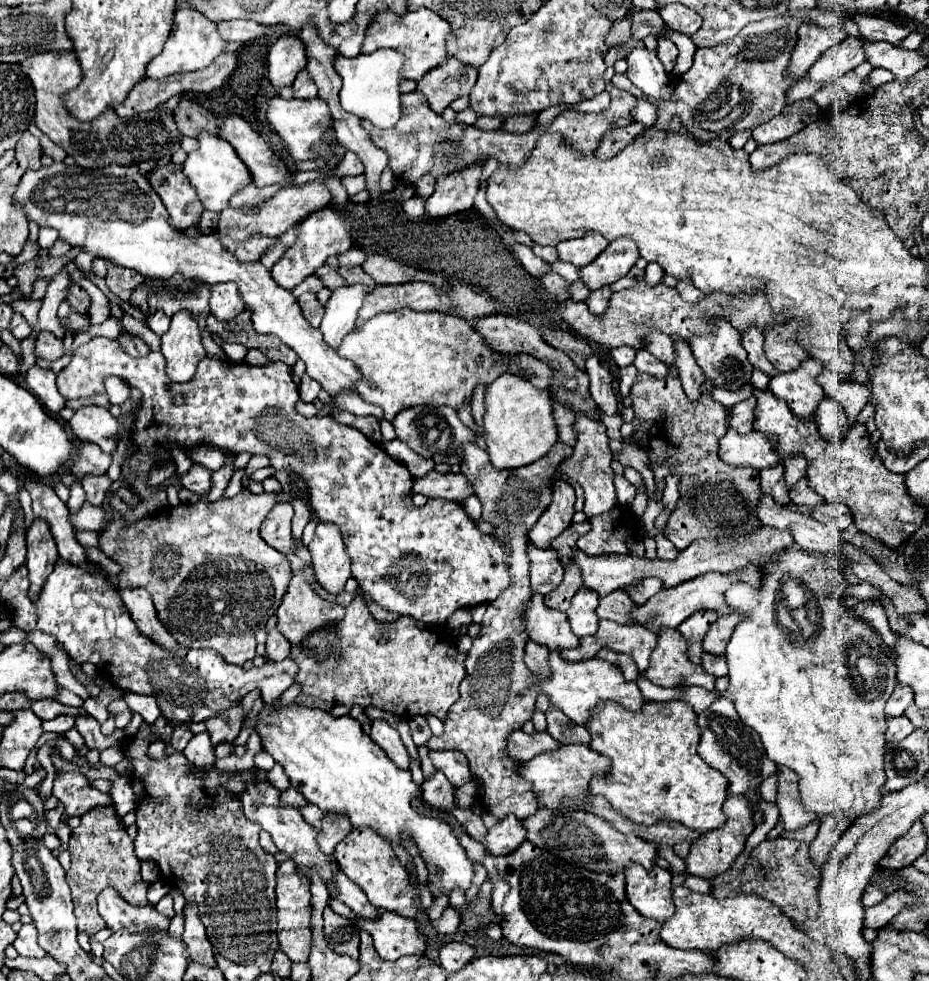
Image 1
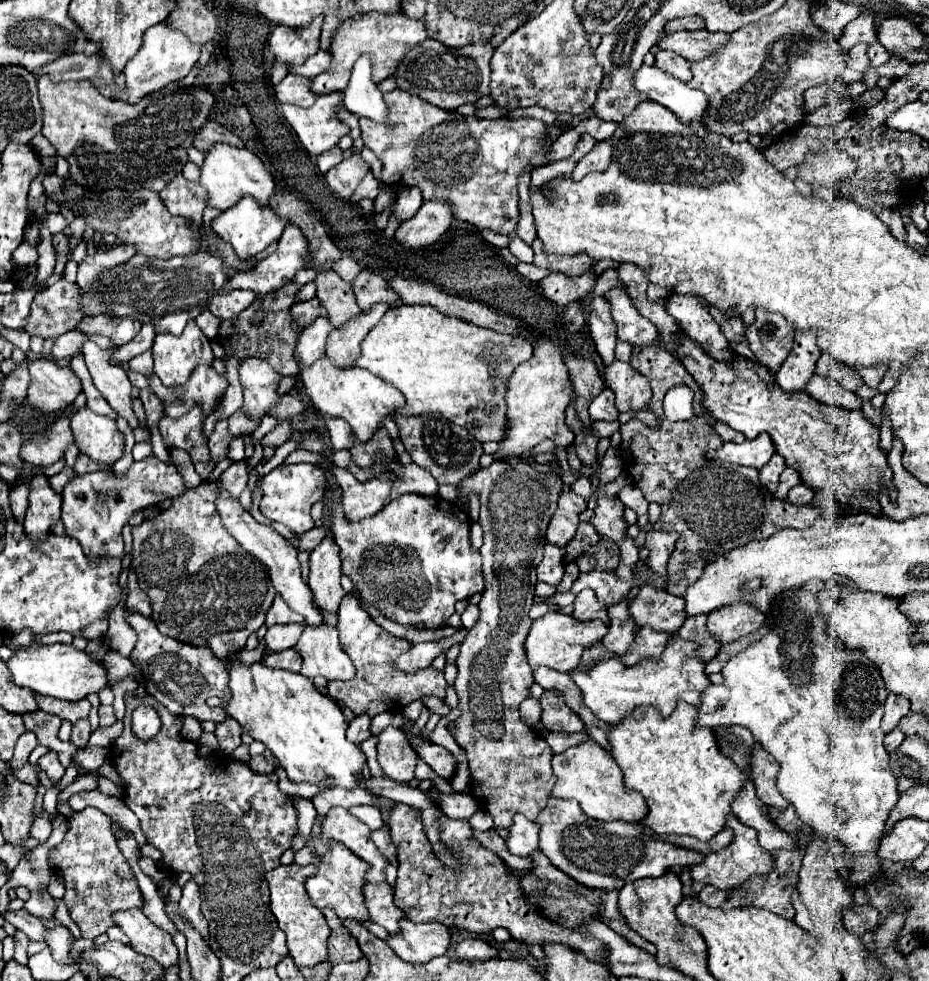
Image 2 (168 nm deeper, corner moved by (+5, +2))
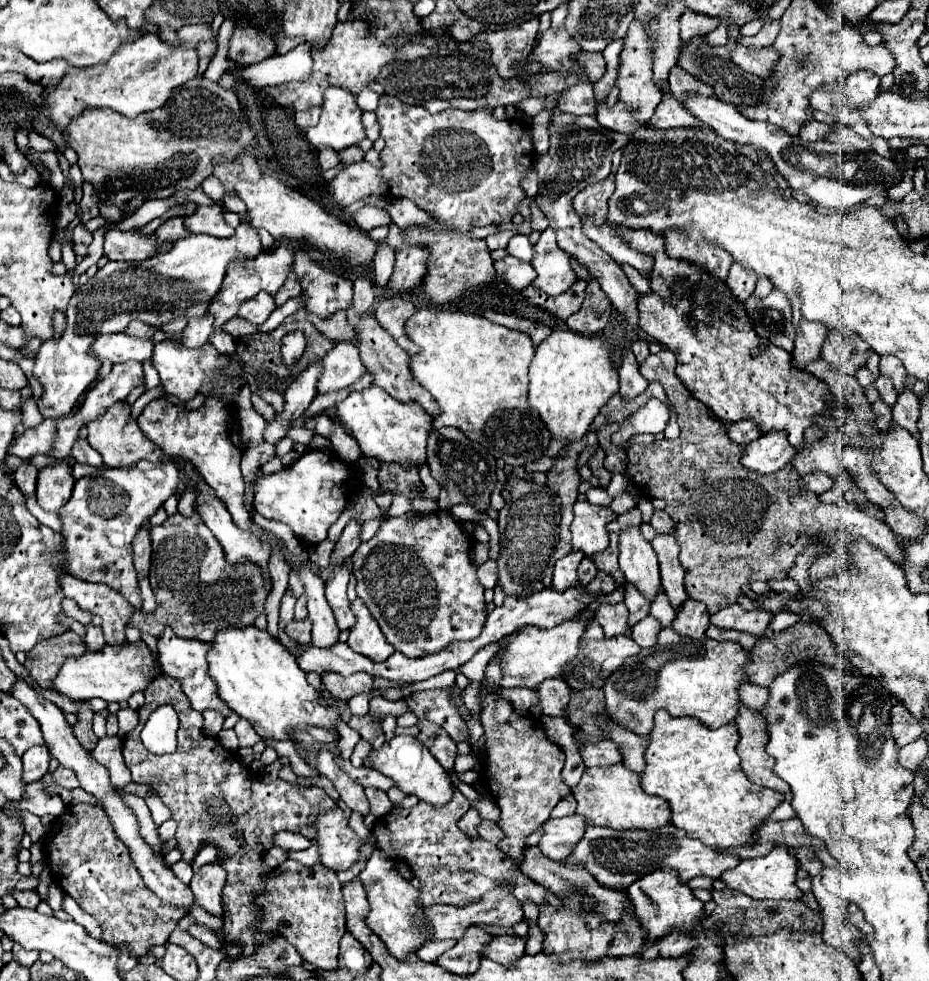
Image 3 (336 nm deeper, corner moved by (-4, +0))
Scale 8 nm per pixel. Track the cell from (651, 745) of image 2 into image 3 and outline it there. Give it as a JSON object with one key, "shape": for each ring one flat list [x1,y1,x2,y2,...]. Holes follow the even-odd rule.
{"shape":[[658,710,644,752,646,768,640,774,642,790,664,798,672,808,672,824,712,848,750,844,756,826,784,800,776,790,748,780,742,772,736,744,736,724,710,730,694,722,694,718,672,718,666,710]]}

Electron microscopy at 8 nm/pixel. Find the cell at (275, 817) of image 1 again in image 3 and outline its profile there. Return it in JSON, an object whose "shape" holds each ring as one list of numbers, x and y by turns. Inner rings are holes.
{"shape":[[374,848,372,856,366,860,366,866,358,874,358,878,366,890,366,900,370,906,364,920,382,938,382,942,396,958,406,958,406,954,414,952,420,944,426,942,426,938,418,938,418,930,410,926,410,914,418,914,416,888,394,870,392,858,388,858,380,848]]}

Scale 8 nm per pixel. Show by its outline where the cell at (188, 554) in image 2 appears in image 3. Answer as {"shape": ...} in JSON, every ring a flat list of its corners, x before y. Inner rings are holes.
{"shape":[[198,512,192,516,168,516,164,524,150,528,150,542,150,584,158,606,152,614,138,610,132,616,130,624,140,632,158,636,168,624,176,636,212,642,220,630,230,626,248,628,266,612,264,604,272,590,270,578,264,578,262,568,250,560,230,564,224,556,224,548,206,528]]}

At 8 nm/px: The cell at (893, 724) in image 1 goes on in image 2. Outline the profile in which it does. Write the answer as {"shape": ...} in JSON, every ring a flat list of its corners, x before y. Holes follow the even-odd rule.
{"shape":[[895,728,893,732,889,732,885,736,885,748,887,748,887,752,895,752,901,746,903,740,905,740,905,734,901,732,901,728]]}

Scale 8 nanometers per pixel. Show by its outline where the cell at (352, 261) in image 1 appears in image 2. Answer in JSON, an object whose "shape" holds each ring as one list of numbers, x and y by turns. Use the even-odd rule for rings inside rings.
{"shape":[[341,258,341,260,337,260,337,262,333,264,333,270,335,270,347,284,351,284,351,282,355,280,355,276,361,272,359,264,357,264,355,260,351,260,351,258]]}

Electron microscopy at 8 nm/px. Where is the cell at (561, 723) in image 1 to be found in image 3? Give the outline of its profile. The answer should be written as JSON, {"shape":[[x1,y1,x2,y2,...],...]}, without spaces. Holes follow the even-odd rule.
{"shape":[[550,678,536,688,540,694,540,706,546,716,566,718,566,706,570,702,570,686,562,678]]}

